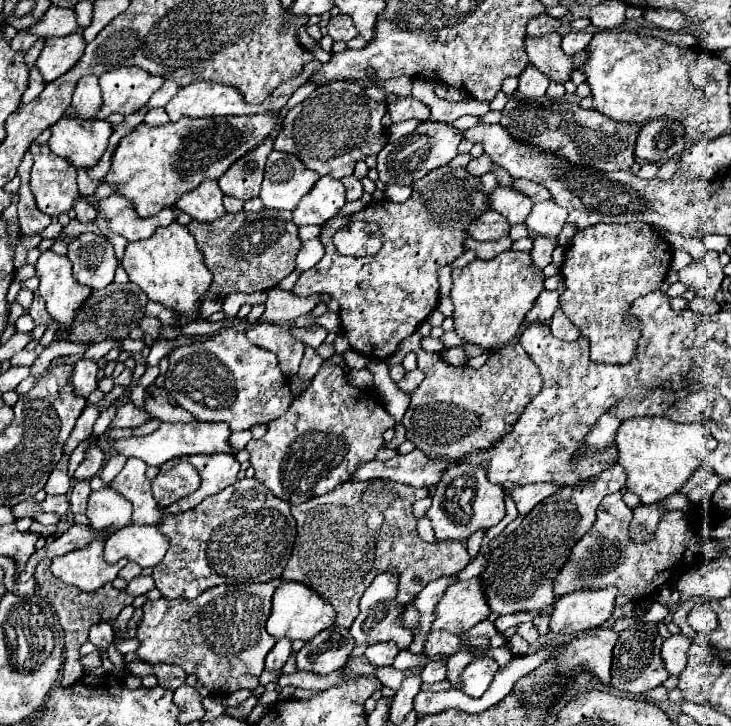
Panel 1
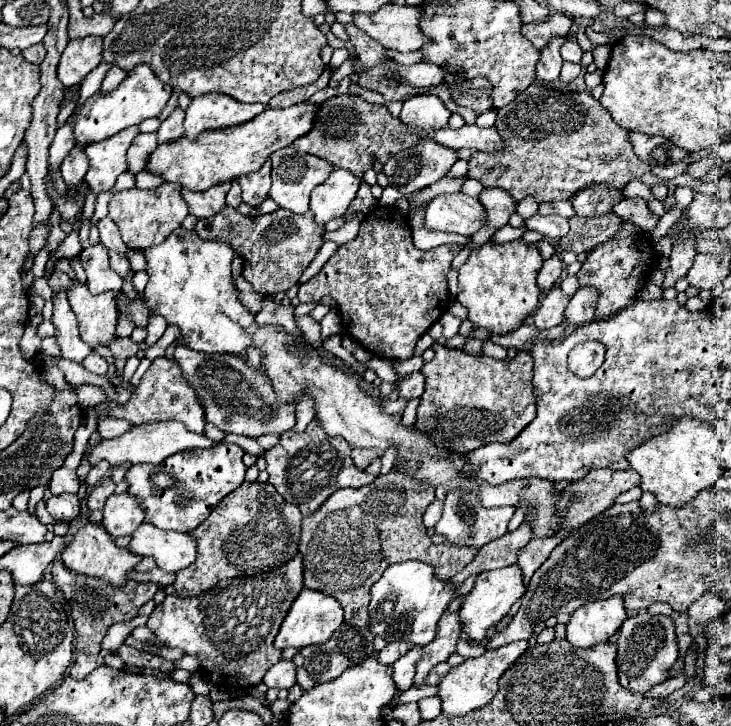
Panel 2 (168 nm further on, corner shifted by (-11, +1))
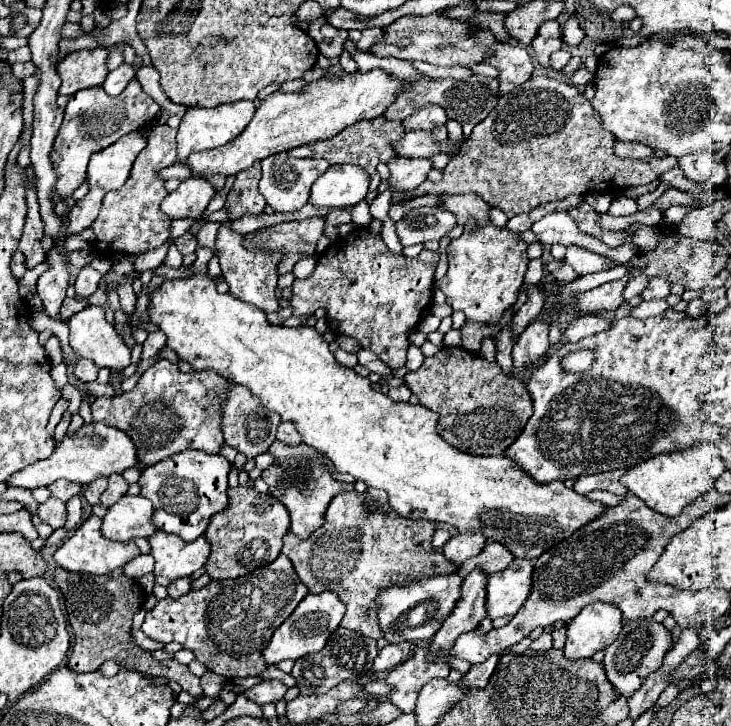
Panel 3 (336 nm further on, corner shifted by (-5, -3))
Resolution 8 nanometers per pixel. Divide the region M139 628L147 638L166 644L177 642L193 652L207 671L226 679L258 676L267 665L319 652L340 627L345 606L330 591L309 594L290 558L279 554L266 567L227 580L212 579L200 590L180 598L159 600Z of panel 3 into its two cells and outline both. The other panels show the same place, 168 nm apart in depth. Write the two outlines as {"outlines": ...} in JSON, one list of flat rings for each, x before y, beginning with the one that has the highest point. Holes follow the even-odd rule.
{"outlines":[[[281,553,266,567,256,569,245,576,227,580,212,579,204,588,191,590,176,599,168,595,147,612,144,623,139,629,146,634,147,638,156,642,181,644,184,649,193,652,195,660,204,664,207,671,219,674,226,679,258,676,267,668,267,662,262,657,263,649,270,643,278,625,282,625,283,620,294,612,306,595,308,590,299,580,290,558]],[[334,592,308,593,294,612,283,620,282,625,278,625,278,629,275,629,270,643,262,651,263,659,267,665,277,665,286,659,298,661,310,653,319,652,326,645,329,636,340,627,344,613,345,606]]]}

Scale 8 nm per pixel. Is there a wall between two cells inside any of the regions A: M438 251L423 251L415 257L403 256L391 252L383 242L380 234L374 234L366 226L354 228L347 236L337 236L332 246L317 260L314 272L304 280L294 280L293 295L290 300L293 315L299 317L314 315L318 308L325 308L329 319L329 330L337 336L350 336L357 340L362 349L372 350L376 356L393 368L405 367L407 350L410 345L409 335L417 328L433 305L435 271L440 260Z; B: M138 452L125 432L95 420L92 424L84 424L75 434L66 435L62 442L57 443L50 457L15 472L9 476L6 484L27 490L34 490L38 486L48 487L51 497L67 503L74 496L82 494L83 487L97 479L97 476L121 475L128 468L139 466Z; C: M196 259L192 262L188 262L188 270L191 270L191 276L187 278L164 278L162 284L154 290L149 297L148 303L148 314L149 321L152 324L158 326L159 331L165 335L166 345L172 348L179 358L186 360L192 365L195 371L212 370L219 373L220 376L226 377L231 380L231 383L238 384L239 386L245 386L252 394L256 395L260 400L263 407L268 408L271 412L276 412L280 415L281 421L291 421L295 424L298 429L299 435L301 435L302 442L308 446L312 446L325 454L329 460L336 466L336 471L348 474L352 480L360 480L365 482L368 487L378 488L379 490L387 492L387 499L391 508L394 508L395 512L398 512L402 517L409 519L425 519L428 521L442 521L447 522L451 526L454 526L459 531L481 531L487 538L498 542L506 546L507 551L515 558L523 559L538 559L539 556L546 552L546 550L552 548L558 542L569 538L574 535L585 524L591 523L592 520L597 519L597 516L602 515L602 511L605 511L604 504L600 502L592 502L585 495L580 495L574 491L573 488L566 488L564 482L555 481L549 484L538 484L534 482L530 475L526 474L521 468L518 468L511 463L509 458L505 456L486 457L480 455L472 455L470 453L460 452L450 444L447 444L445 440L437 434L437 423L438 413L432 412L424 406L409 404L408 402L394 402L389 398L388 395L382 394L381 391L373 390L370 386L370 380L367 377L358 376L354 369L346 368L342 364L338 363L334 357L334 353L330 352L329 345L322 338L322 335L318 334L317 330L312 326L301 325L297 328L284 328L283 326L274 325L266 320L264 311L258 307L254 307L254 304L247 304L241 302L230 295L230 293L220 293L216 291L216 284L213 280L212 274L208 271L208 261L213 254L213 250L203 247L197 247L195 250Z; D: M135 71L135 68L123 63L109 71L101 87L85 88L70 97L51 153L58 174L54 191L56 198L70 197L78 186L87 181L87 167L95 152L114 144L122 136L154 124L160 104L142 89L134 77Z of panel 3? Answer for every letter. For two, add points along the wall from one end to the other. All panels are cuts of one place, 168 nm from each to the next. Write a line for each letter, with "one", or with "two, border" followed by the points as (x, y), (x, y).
A: one
B: two, border (46, 486), (59, 478), (80, 483), (83, 486)
C: one
D: two, border (134, 77), (117, 95), (108, 94), (101, 86)

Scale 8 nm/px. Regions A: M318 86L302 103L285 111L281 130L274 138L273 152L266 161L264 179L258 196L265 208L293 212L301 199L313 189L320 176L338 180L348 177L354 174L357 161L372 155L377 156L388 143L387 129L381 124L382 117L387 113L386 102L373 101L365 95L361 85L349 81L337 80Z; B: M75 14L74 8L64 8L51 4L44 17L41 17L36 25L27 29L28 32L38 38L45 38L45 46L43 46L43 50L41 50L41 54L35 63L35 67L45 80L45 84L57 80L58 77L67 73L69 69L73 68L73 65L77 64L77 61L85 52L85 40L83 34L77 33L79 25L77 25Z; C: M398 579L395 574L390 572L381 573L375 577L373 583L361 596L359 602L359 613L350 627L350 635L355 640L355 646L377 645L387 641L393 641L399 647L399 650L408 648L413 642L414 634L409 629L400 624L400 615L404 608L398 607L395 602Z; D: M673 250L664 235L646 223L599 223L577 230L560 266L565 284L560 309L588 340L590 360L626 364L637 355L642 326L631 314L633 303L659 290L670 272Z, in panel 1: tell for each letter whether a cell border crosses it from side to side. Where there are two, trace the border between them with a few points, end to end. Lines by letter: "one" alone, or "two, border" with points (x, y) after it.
A: two, border (273, 150), (281, 150), (293, 154), (308, 168), (320, 175)
B: two, border (76, 32), (62, 36), (47, 36), (45, 38)
C: one
D: one

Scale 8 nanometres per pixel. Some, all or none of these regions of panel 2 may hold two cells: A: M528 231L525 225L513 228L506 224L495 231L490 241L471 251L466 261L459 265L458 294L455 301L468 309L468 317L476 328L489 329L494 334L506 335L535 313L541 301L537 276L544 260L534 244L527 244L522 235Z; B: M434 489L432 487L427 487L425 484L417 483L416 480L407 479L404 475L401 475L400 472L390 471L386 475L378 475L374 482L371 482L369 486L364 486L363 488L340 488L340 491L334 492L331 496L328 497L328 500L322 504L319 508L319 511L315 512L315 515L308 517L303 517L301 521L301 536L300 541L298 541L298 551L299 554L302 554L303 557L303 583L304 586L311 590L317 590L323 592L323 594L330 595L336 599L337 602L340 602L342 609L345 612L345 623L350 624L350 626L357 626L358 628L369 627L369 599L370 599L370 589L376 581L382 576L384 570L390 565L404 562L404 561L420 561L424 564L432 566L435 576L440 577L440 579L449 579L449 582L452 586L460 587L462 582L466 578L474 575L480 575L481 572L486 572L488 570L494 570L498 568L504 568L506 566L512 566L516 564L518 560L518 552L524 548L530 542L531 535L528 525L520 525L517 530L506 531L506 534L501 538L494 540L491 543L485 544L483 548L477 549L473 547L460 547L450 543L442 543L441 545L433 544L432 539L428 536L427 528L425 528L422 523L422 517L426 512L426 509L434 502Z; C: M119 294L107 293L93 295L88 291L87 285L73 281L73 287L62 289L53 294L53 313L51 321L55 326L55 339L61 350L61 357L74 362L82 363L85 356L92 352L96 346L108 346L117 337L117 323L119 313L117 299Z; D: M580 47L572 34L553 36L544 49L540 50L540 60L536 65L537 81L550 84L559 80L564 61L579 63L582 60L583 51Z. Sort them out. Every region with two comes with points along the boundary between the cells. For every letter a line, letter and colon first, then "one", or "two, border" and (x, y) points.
A: two, border (521, 239), (513, 239), (503, 243), (490, 241)
B: two, border (478, 549), (467, 565), (449, 579)
C: two, border (67, 289), (67, 299), (78, 324), (79, 337), (93, 348)
D: two, border (574, 38), (569, 39), (559, 48), (559, 54), (564, 60)

